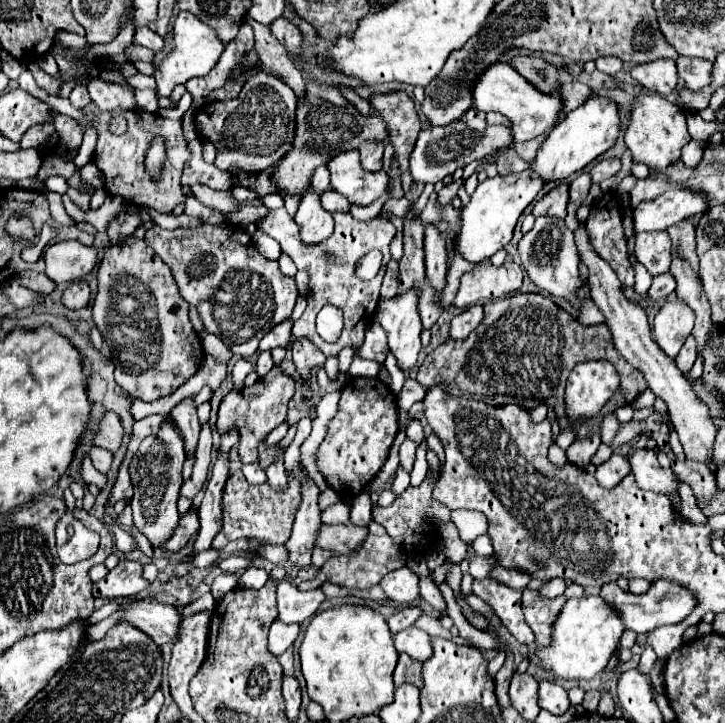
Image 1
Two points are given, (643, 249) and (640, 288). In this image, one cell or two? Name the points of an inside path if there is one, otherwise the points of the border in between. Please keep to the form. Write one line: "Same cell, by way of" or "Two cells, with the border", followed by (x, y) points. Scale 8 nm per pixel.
Two cells, with the border (637, 262), (642, 263), (642, 265), (646, 267), (648, 273), (650, 273), (650, 275), (653, 278)

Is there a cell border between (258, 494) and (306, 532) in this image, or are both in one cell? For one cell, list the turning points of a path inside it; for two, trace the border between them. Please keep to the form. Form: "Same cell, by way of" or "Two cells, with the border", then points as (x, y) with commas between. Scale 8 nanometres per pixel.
Two cells, with the border (285, 545), (286, 541), (290, 538), (295, 514), (301, 501), (301, 482)

